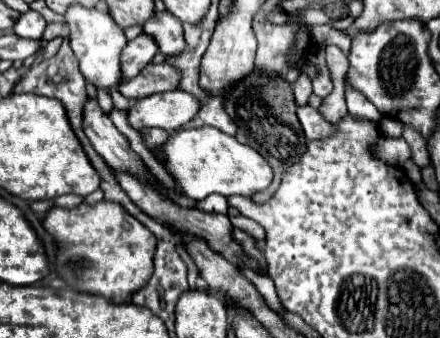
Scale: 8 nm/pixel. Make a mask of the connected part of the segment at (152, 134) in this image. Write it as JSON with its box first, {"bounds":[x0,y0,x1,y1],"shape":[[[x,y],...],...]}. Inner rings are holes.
{"bounds":[141,128,169,150],"shape":[[[161,128],[143,130],[141,134],[143,134],[143,138],[145,138],[145,142],[147,142],[147,148],[149,148],[149,150],[159,148],[159,146],[161,146],[161,144],[165,144],[165,140],[169,138],[169,134],[167,134],[165,130],[161,130]]]}

